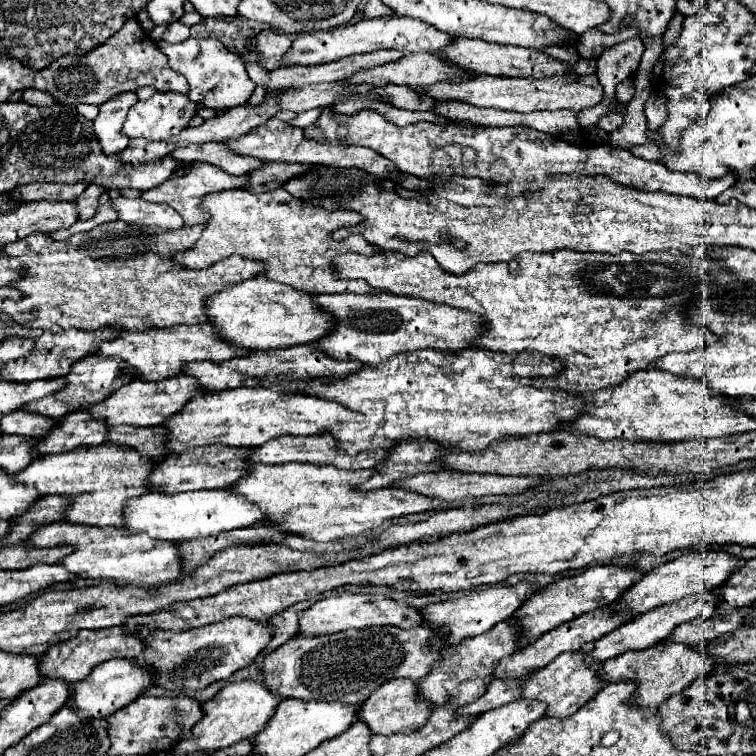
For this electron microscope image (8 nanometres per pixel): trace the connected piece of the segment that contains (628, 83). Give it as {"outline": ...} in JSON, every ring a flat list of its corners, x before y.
{"outline":[[631,78,618,84,615,88,615,98,620,104,628,104,634,96,635,88]]}

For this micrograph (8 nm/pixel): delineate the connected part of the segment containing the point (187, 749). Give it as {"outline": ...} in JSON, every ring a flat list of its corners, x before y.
{"outline":[[258,672,256,676,246,678,242,682,230,682,212,700,208,700,204,704,204,716,196,724,196,728,192,728,192,738,178,742,176,748,172,748,172,754,192,754,192,752,198,752,198,750,216,752,220,748,226,748,226,746,234,744,234,742,256,736,258,732,262,732,266,728,266,724,274,716,280,700,282,698,278,694,274,694,264,684,264,674,262,672]]}

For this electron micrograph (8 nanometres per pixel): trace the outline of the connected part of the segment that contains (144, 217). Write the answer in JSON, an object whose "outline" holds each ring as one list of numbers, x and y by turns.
{"outline":[[114,198,112,208,118,212,118,220,136,226,158,226,164,230,178,230,182,228,182,216,176,214,166,204,152,204,146,200,128,200,128,198]]}

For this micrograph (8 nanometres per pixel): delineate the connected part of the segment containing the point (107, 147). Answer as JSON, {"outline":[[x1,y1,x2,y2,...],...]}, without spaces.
{"outline":[[124,92,100,106,100,114,92,122,92,130,106,156,112,156,112,154,120,152,120,148,128,146,130,140,120,132,120,128,126,120,128,108,136,102,138,102,138,98,134,92]]}

